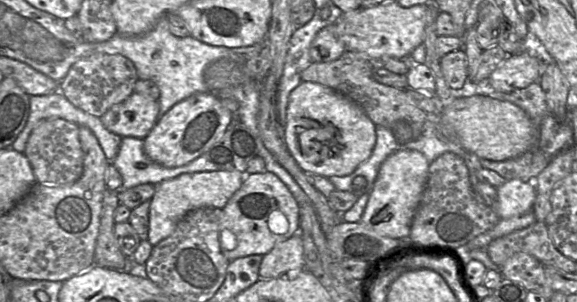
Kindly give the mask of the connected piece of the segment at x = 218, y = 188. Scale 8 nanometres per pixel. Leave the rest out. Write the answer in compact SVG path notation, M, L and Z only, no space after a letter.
M221 170L184 173L154 185L155 193L151 198L148 220L147 239L149 243L154 246L170 236L180 219L194 209L222 209L231 196L241 187L243 176L245 174L240 172Z

